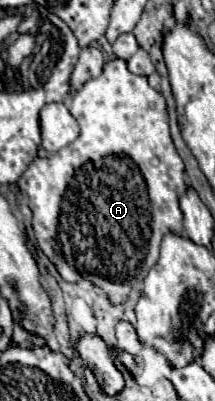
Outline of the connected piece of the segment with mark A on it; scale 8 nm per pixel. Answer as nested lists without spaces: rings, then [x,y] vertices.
[[[114,58],[106,62],[102,74],[88,80],[72,96],[68,108],[80,124],[80,136],[66,148],[46,158],[36,158],[16,186],[28,198],[34,214],[32,230],[38,248],[56,266],[58,274],[66,282],[90,280],[118,306],[128,300],[132,288],[158,262],[162,238],[184,232],[180,198],[190,188],[184,178],[184,162],[170,138],[164,96],[148,84],[146,76],[132,74],[126,60]]]

